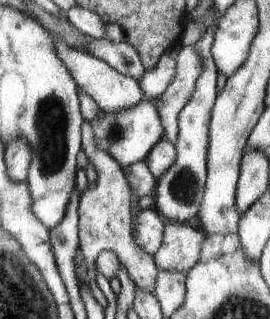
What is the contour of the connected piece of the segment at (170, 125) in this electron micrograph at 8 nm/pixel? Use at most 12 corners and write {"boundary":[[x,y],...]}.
{"boundary":[[183,46],[157,111],[165,137],[178,140],[178,115],[191,101],[204,63]]}

